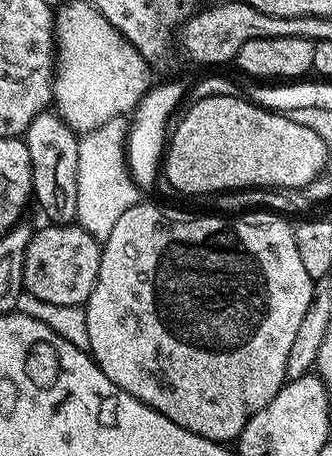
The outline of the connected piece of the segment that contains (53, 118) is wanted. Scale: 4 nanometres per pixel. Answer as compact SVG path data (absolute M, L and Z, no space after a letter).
M45 108L41 110L38 116L34 116L30 128L24 133L22 139L30 154L33 176L32 198L35 205L40 205L40 210L48 217L45 219L49 223L57 226L67 226L75 223L82 210L80 197L78 196L78 144L80 138L77 131L70 129L59 114Z

